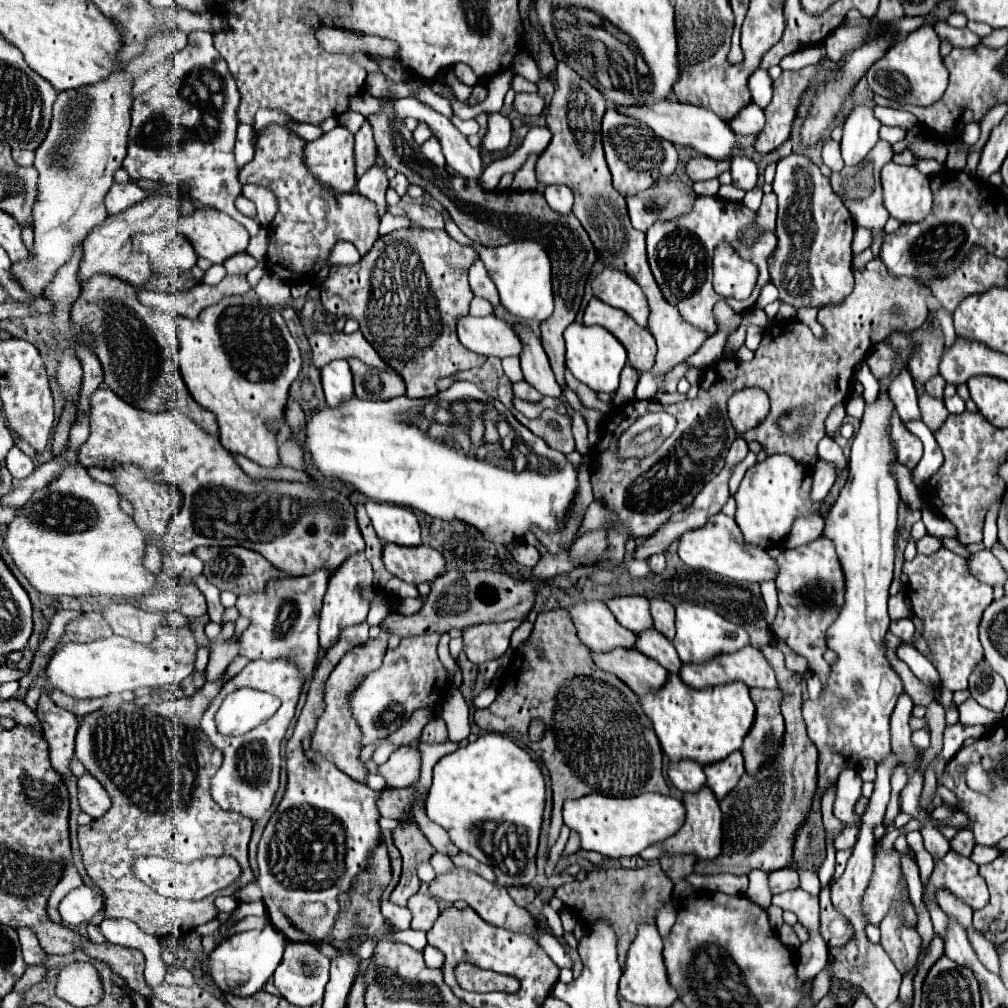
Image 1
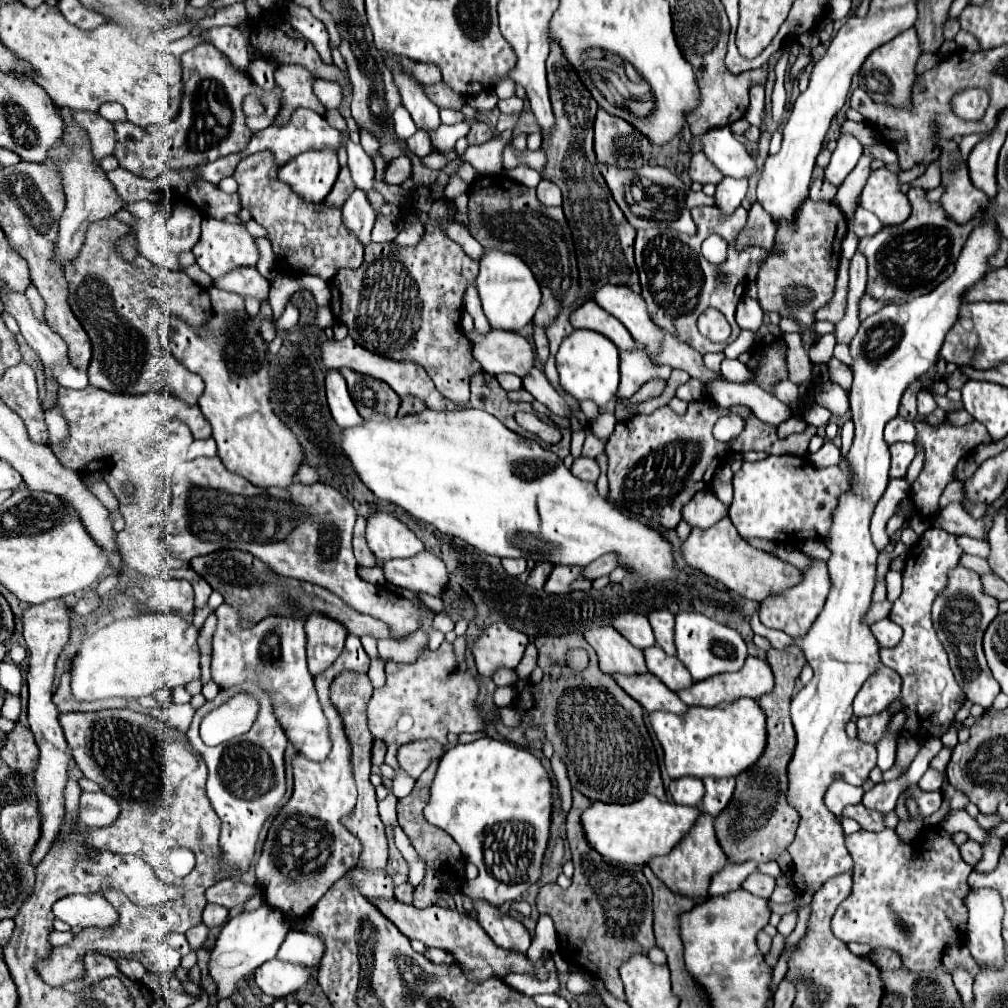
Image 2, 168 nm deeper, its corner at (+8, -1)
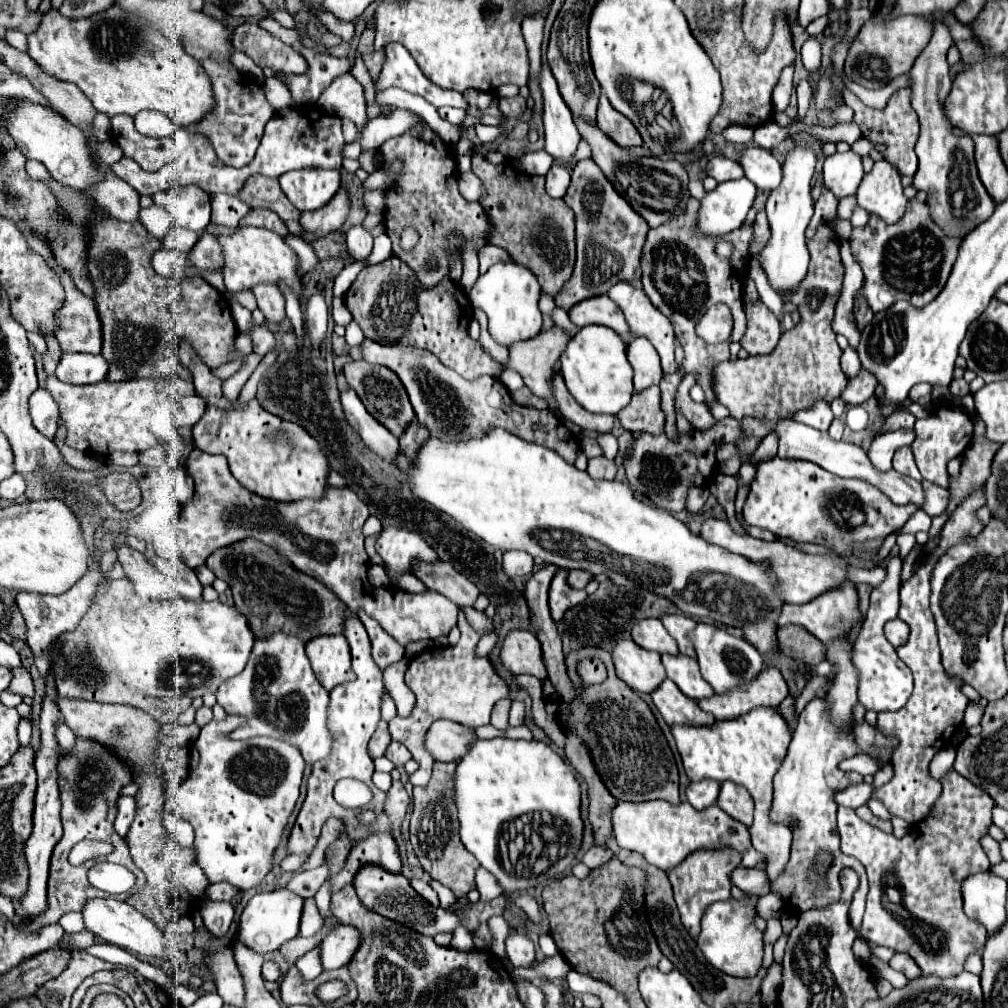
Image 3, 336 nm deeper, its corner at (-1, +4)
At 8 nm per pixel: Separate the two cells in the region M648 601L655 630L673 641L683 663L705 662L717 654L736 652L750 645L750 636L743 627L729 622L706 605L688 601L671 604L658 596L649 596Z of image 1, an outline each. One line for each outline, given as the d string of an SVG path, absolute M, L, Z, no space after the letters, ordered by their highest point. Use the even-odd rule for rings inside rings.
M649 596L648 601L655 630L672 641L676 636L674 604L658 596Z
M680 601L674 603L674 607L676 636L672 641L683 663L705 662L717 654L736 652L744 646L750 645L750 636L743 627L729 622L706 605Z

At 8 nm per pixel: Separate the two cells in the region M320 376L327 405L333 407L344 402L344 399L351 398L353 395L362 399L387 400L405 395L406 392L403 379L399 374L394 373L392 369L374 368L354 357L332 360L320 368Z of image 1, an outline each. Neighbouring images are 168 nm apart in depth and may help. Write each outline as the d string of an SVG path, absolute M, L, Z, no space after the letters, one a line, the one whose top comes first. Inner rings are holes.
M354 357L347 359L347 362L352 372L354 396L387 400L405 395L403 379L392 369L374 368Z
M347 359L325 364L320 368L320 376L327 405L335 407L354 395L352 372Z

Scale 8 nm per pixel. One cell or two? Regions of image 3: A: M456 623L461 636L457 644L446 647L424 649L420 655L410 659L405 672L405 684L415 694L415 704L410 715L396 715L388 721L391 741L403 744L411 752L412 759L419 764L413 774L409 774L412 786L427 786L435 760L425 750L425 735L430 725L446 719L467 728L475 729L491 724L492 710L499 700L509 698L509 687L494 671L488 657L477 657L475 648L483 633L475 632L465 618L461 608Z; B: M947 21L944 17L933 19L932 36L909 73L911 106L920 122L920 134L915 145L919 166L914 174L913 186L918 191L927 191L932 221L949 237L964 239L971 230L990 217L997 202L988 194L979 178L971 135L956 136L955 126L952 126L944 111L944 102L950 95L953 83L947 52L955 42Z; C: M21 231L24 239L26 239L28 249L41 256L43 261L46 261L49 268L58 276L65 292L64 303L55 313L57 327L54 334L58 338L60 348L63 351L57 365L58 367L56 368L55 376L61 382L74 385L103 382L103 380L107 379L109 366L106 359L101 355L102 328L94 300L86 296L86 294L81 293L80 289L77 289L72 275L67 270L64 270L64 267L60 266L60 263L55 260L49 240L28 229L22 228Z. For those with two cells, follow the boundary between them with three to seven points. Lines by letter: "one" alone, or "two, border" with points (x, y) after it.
A: one
B: one
C: two, border (63, 351), (82, 352), (100, 354)

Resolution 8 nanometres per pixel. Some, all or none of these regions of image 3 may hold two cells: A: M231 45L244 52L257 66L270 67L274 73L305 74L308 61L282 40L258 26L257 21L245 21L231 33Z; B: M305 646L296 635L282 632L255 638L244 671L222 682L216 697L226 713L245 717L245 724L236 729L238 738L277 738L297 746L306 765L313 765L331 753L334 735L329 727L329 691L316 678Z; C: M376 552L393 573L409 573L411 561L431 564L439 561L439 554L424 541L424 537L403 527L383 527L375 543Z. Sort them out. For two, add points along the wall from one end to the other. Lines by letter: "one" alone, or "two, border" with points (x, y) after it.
A: one
B: one
C: one

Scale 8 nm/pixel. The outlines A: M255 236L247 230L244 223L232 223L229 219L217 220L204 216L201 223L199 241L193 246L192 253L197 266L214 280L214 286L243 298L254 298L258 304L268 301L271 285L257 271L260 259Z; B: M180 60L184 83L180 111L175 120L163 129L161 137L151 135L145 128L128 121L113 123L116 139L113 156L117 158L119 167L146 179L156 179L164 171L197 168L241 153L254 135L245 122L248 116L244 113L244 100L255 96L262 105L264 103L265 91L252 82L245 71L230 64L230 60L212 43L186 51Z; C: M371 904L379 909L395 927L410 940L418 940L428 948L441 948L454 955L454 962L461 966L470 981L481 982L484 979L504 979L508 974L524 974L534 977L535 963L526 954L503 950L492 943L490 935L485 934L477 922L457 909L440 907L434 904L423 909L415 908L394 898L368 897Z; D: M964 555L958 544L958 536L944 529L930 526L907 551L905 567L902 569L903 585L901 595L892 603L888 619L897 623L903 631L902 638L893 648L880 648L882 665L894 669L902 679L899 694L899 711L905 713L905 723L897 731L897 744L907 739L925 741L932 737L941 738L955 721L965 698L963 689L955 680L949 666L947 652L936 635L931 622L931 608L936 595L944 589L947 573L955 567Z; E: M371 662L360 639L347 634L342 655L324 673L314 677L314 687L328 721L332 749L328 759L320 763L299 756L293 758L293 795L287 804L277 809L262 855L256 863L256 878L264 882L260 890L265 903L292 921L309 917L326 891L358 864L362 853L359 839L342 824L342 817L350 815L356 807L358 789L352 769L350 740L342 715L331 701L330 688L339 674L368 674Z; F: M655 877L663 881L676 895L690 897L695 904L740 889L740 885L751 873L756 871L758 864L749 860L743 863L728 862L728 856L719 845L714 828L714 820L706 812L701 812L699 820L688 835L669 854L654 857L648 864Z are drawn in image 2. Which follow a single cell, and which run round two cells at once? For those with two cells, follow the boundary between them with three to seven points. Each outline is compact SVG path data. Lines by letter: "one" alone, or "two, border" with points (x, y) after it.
A: two, border (255, 267), (237, 266), (214, 280)
B: one
C: one
D: one
E: one
F: two, border (728, 862), (710, 880), (707, 891), (710, 895)

